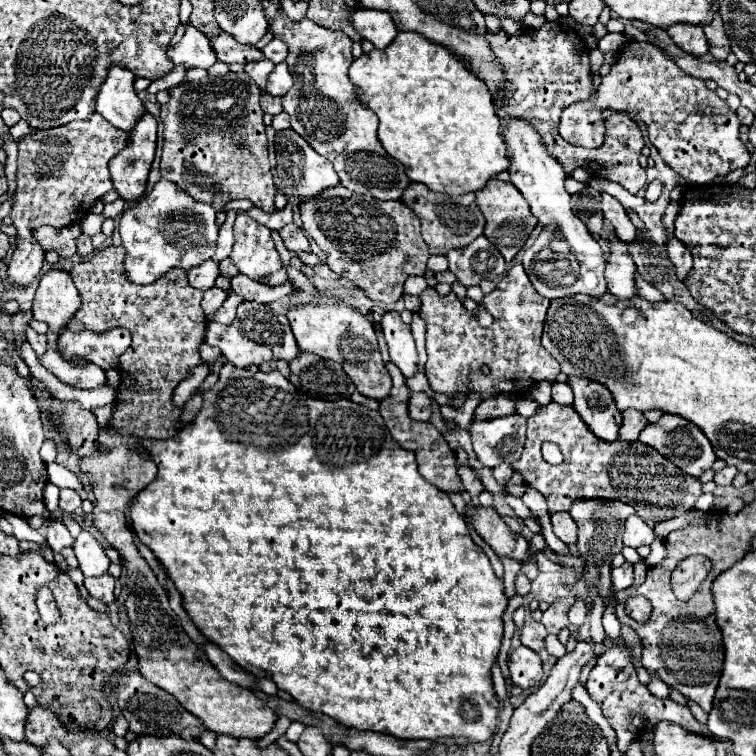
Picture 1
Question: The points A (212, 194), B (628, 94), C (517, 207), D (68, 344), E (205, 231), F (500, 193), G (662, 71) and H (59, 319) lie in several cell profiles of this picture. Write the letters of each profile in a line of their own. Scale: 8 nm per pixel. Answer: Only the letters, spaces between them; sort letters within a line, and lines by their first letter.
A
B G
C F
D
E
H

